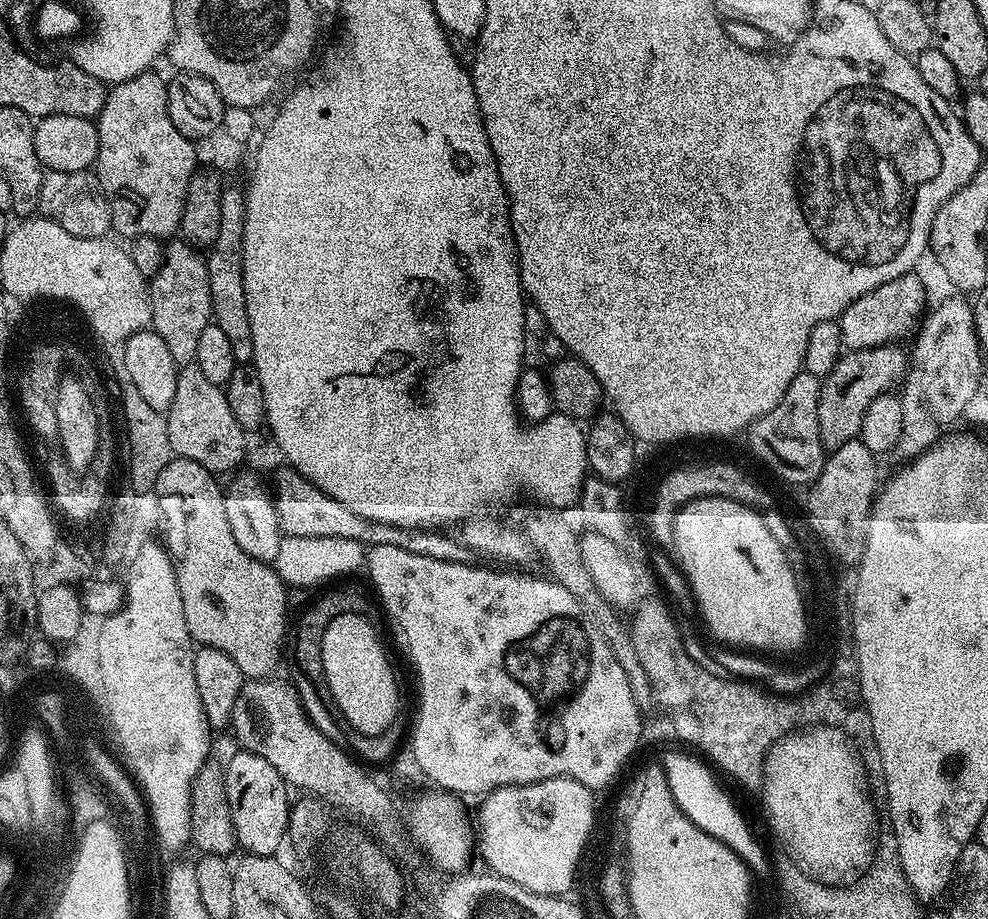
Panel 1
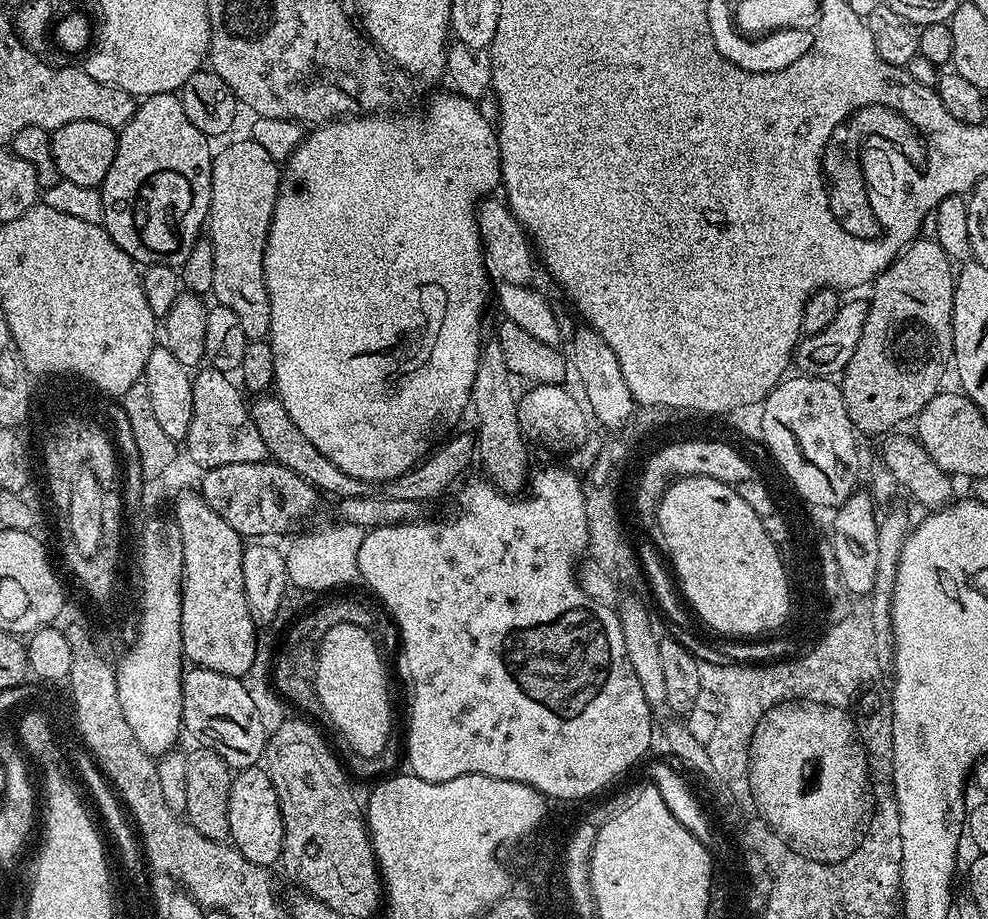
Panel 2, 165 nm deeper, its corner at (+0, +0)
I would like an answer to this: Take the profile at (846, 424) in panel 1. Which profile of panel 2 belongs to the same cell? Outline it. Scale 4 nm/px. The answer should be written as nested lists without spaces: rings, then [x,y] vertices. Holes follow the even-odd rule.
[[[917,238],[892,261],[892,265],[881,272],[871,285],[872,300],[867,301],[868,313],[866,314],[866,322],[862,326],[862,338],[858,338],[858,346],[854,350],[854,358],[850,358],[850,362],[844,367],[842,373],[842,391],[844,394],[844,405],[846,406],[846,414],[850,414],[850,422],[855,426],[857,433],[868,436],[876,436],[879,432],[883,434],[891,433],[899,424],[915,421],[916,416],[924,409],[926,402],[930,402],[930,398],[934,398],[937,392],[941,391],[944,380],[944,371],[949,371],[952,355],[952,339],[954,338],[954,330],[952,329],[952,303],[954,302],[954,267],[953,261],[945,252],[940,241],[935,238]]]

